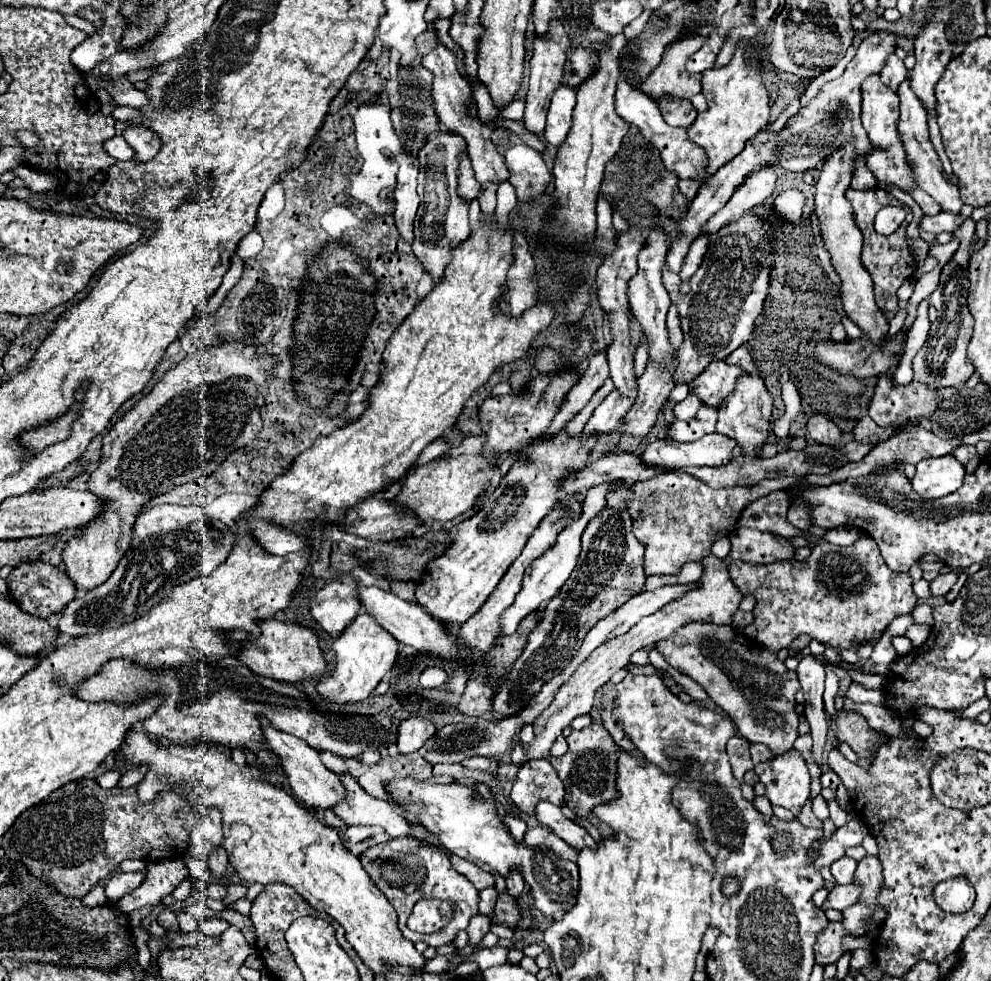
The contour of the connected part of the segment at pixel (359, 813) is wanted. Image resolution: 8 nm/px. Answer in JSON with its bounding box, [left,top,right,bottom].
[332,775,416,837]

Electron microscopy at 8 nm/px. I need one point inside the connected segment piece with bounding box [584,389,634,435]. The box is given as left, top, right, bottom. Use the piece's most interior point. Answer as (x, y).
(614, 407)

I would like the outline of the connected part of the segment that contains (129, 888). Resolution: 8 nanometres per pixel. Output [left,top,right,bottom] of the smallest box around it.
[104,873,144,901]

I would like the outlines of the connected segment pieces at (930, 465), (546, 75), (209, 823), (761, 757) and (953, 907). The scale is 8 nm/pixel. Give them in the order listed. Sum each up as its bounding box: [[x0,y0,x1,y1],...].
[[912,455,964,499],[524,17,570,133],[188,807,222,859],[750,745,774,765],[934,877,974,913]]

